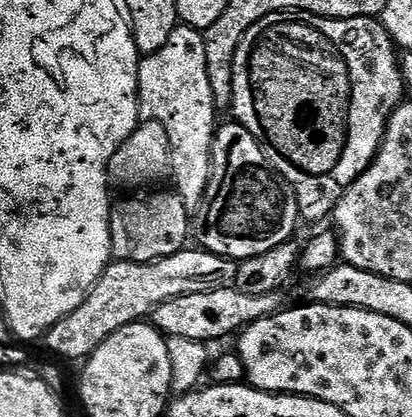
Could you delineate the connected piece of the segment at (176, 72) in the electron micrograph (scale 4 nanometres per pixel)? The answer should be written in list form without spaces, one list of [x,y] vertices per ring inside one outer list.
[[[175,27],[168,45],[145,56],[138,64],[139,120],[156,121],[166,129],[171,141],[173,190],[184,201],[186,210],[197,211],[210,180],[214,148],[214,98],[208,85],[208,60],[204,57],[204,34],[195,27]]]

